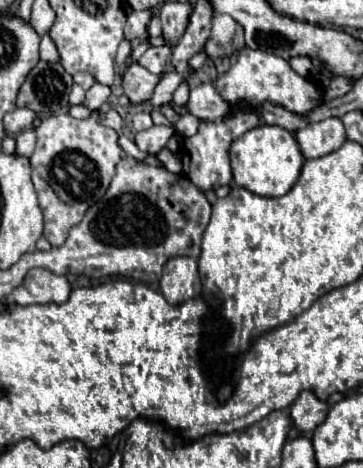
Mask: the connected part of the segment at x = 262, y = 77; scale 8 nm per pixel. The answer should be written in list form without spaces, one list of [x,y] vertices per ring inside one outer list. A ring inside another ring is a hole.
[[[249,47],[241,49],[237,63],[223,77],[219,77],[213,87],[217,87],[219,95],[231,105],[237,105],[239,101],[245,101],[249,105],[257,105],[259,101],[273,101],[295,113],[307,113],[321,101],[321,93],[315,89],[315,85],[297,75],[285,59]]]

